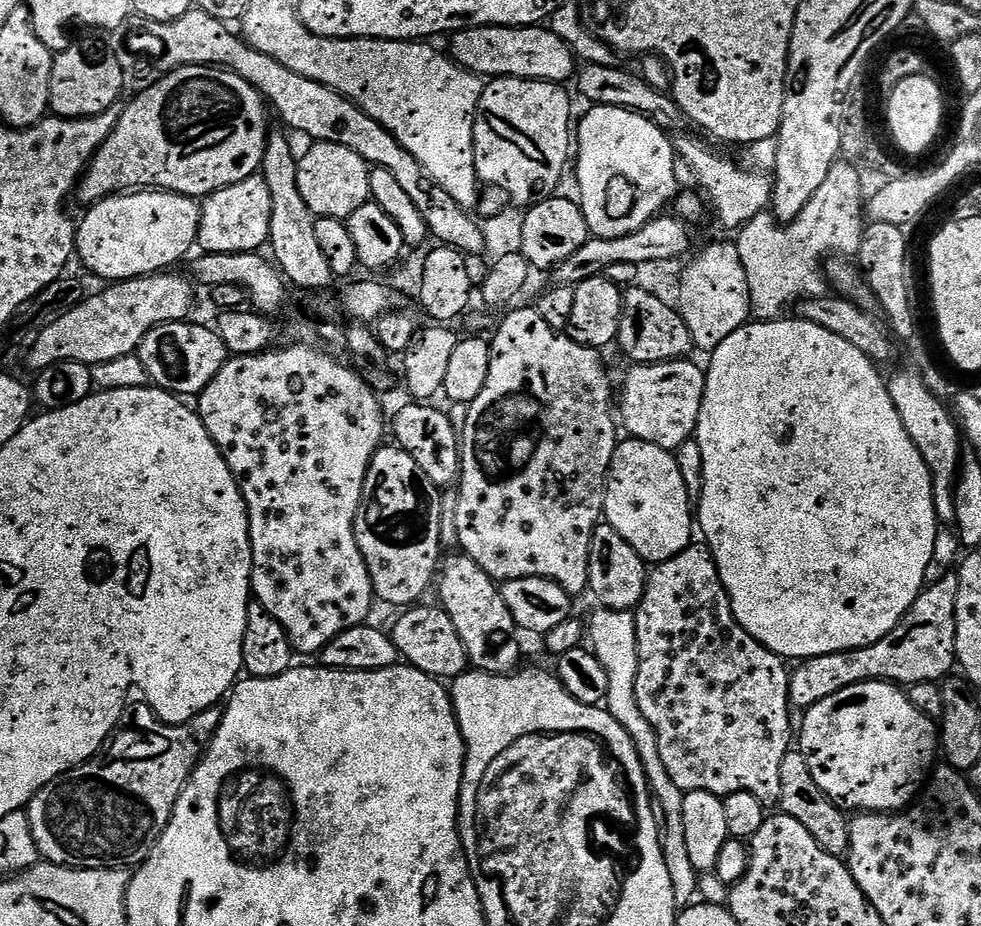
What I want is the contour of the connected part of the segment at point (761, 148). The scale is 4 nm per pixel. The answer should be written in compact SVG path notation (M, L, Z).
M677 133L673 137L673 148L677 157L690 168L699 186L706 192L705 197L712 206L719 220L732 232L744 227L746 222L757 217L758 214L767 211L771 205L773 179L769 174L773 171L777 162L777 152L780 142L777 137L763 139L751 147L750 152L754 162L760 170L746 170L728 158L724 158L706 148L698 139L686 134Z

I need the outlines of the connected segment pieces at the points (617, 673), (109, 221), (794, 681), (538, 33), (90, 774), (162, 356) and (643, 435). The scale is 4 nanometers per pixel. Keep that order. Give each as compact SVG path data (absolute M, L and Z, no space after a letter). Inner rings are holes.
M597 607L592 616L590 635L591 651L596 653L598 662L606 670L610 678L610 690L606 701L606 710L630 734L636 744L638 758L644 767L649 789L658 805L662 817L662 843L666 868L670 870L670 884L674 886L677 909L683 910L693 903L698 896L698 873L694 862L690 862L690 849L686 846L686 822L682 818L682 802L684 793L678 790L678 785L670 779L666 766L662 762L662 754L658 754L658 738L656 732L646 722L642 710L638 706L636 679L638 678L638 634L636 633L636 618L631 611L619 612L613 608ZM592 640L592 644L591 644Z
M133 190L127 194L113 194L91 205L76 229L76 256L104 282L137 280L140 276L159 274L171 269L188 251L198 244L201 205L193 197L159 190Z
M949 574L938 582L928 584L920 597L912 603L910 609L890 634L868 648L855 648L834 654L813 656L799 665L800 668L791 673L788 682L788 698L796 710L813 708L818 702L830 698L830 694L838 694L838 690L846 690L846 686L861 684L867 680L886 680L897 686L911 686L914 684L930 684L943 681L953 675L956 663L956 603L958 602L959 575Z
M473 26L464 29L463 32L455 33L451 40L451 59L481 78L509 76L523 80L545 80L551 84L563 85L571 81L578 72L576 56L568 45L564 44L562 38L548 26L522 28Z
M139 706L133 710L125 711L124 717L115 732L112 733L106 747L99 754L92 757L85 764L80 764L64 776L59 776L54 782L50 782L46 787L35 796L27 806L28 821L30 830L34 834L36 851L47 863L63 864L65 868L127 868L139 866L148 859L154 850L154 846L160 840L161 834L166 830L166 826L172 817L174 806L182 794L182 790L192 777L192 771L200 765L200 760L208 750L208 744L214 738L218 726L224 717L223 711L219 707L208 708L202 714L198 714L190 722L185 724L165 724L164 721L156 717L155 712L147 706Z
M192 323L160 324L154 330L150 330L150 334L146 334L138 349L149 381L155 387L181 398L199 397L230 359L228 347L215 330Z
M685 358L683 360L671 360L670 362L662 362L661 364L637 364L629 367L628 377L624 380L624 416L622 412L622 428L624 428L629 437L634 440L641 440L642 442L650 442L654 446L659 448L666 448L669 450L675 450L680 448L687 442L687 440L693 439L696 434L696 423L700 417L700 411L702 410L702 402L704 401L704 391L706 390L706 372L703 367L700 368L695 364L695 359Z

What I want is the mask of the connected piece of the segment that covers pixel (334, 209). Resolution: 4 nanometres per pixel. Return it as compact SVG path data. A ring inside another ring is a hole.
M316 142L311 147L298 160L298 190L302 190L302 199L317 218L325 216L347 221L348 216L358 210L358 206L372 200L370 165L354 154L354 150L346 150L346 146Z

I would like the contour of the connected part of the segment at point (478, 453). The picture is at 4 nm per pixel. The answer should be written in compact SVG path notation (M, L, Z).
M516 306L507 313L508 317L499 324L495 329L496 337L491 337L490 343L492 346L492 365L490 366L490 374L486 380L486 386L482 390L482 394L478 394L476 401L467 409L468 416L473 420L473 424L469 426L468 433L465 431L462 436L462 455L460 458L460 479L458 481L458 489L460 488L460 501L456 504L456 536L460 539L463 555L470 557L474 562L478 562L478 566L482 566L482 570L488 575L491 580L503 582L506 580L517 580L518 578L534 578L541 576L547 580L557 580L573 596L579 597L579 592L587 593L588 587L588 571L590 570L590 546L597 528L600 527L604 520L604 491L608 489L608 471L612 465L614 458L614 450L618 443L618 435L616 436L616 428L618 432L618 416L612 413L612 380L608 377L608 368L604 365L604 360L599 351L595 348L587 348L584 344L579 344L572 339L571 335L564 332L556 332L550 326L550 322L546 322L546 318L542 318L542 314L535 308L520 308Z

